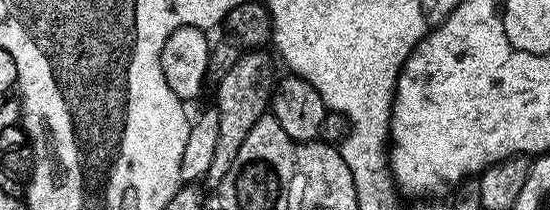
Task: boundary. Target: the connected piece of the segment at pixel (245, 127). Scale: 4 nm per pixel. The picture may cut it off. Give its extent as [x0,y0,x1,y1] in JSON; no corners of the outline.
[205,51,277,187]

